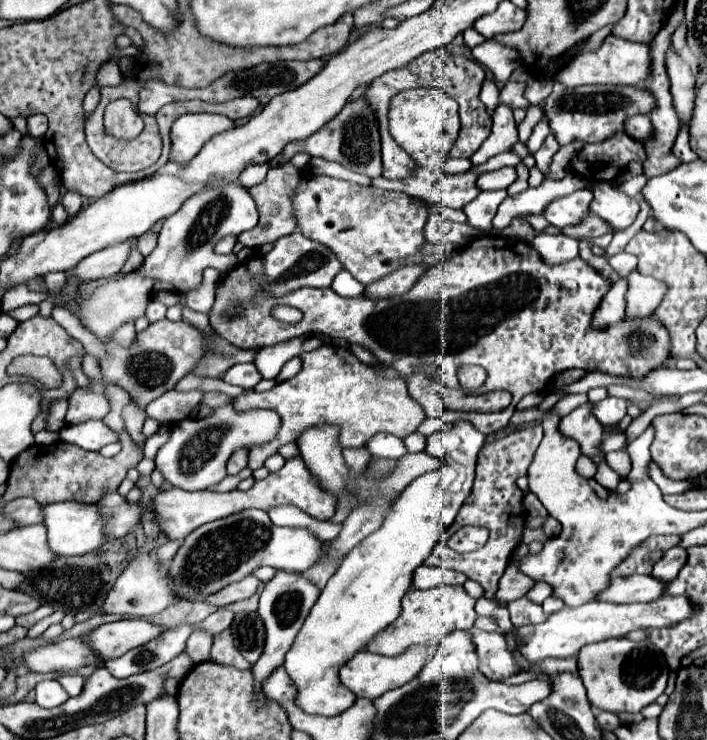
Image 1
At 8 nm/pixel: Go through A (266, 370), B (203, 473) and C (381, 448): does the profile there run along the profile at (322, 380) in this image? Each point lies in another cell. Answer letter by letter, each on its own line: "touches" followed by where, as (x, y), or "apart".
A: touches (314, 348)
B: touches (266, 409)
C: touches (385, 432)

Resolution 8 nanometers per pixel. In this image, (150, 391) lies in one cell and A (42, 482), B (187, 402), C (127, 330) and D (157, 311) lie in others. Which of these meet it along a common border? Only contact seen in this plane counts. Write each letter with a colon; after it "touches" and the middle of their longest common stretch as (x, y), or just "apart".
A: touches (119, 386)
B: touches (157, 397)
C: touches (124, 346)
D: touches (157, 320)

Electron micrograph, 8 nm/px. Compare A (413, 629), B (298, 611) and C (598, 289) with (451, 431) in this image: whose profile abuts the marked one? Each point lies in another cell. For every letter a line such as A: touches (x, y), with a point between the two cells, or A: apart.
A: touches (390, 622)
B: touches (300, 628)
C: touches (471, 424)

